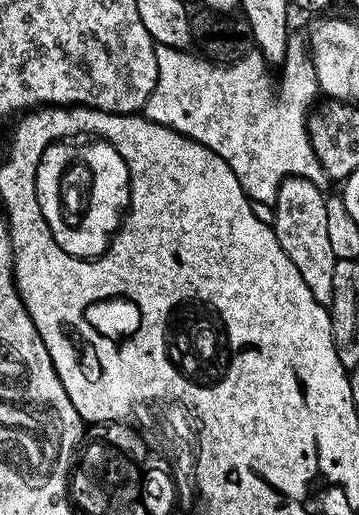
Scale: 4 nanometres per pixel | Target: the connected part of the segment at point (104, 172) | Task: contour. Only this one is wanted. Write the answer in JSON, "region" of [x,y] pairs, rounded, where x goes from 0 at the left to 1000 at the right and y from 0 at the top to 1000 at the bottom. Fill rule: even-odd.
{"region":[[[259,270],[245,276],[223,289],[220,305],[240,317],[253,336],[253,359],[237,410],[214,435],[187,435],[178,417],[170,416],[170,344],[181,332],[178,326],[192,322],[209,305],[209,293],[195,283],[201,282],[195,276],[145,276],[114,297],[97,357],[117,416],[125,417],[162,478],[184,493],[203,495],[209,501],[262,505],[298,489],[312,462],[340,435],[340,417],[365,392],[365,350],[345,305],[312,280],[284,270]]]}

